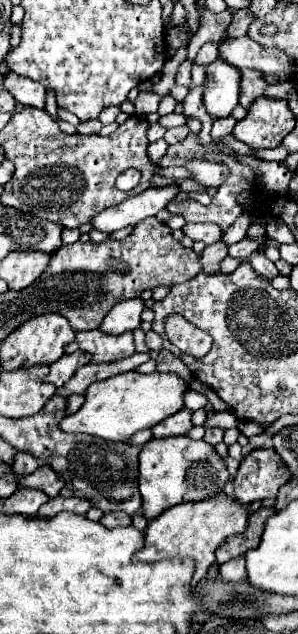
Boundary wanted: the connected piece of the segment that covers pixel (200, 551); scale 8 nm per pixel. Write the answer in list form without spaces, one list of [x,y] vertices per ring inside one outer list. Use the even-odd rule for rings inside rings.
[[[224,492],[212,496],[210,500],[178,504],[176,508],[168,508],[156,520],[148,522],[146,528],[146,544],[142,548],[142,562],[158,562],[164,558],[194,558],[196,572],[192,584],[198,584],[208,568],[214,564],[216,548],[232,534],[244,532],[248,524],[248,504],[240,504],[238,500],[226,496]]]

